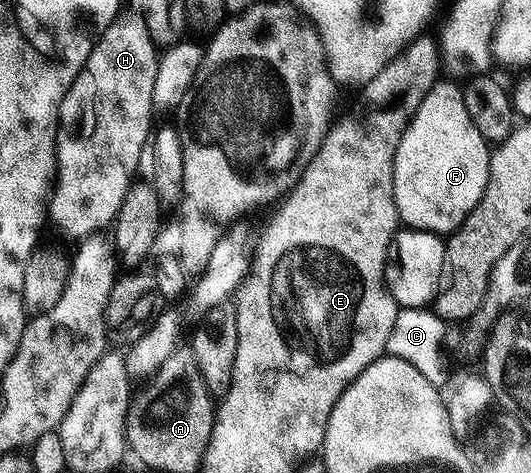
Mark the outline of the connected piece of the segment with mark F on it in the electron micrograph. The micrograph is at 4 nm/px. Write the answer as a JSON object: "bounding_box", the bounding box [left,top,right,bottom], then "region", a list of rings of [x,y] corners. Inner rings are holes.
{"bounding_box":[394,81,491,236],"region":[[[439,81],[420,101],[416,113],[400,137],[400,145],[394,158],[394,196],[398,218],[407,228],[416,231],[432,231],[435,235],[449,236],[472,213],[488,185],[491,144],[476,129],[464,105],[465,90],[457,82]]]}

